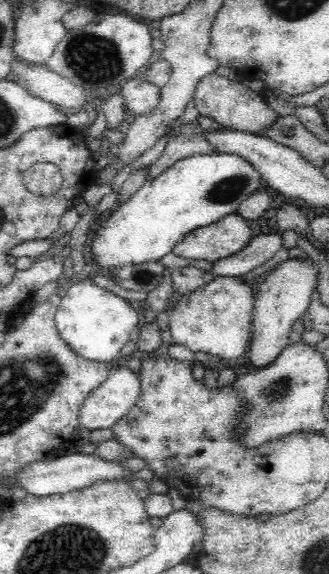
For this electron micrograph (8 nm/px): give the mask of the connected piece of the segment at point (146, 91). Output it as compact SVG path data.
M139 77L124 83L118 89L130 116L148 115L160 102L161 89Z

